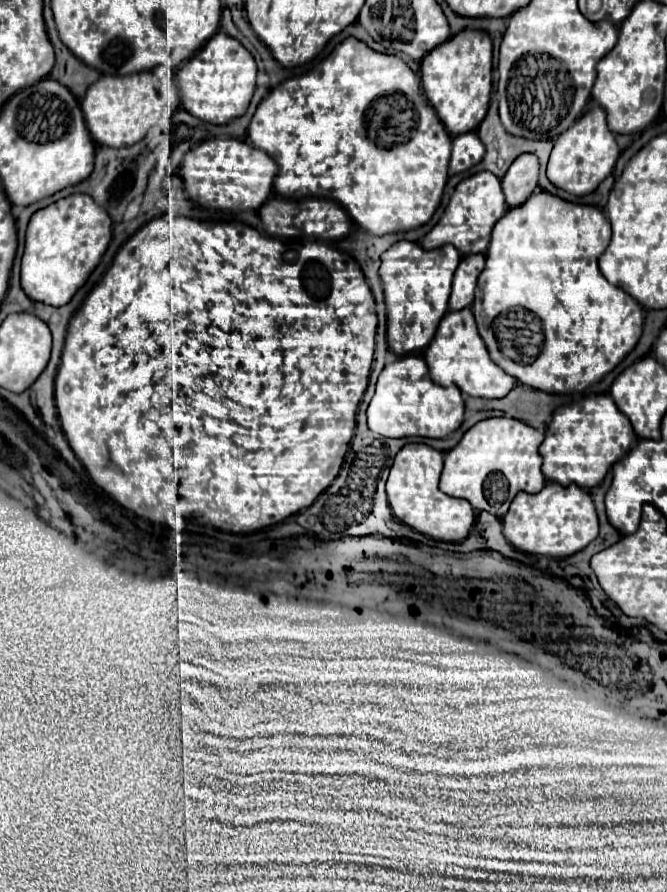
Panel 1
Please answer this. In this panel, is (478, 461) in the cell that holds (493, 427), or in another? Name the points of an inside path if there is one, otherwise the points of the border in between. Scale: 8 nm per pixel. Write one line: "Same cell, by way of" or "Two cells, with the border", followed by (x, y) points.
Same cell, by way of (489, 450)

